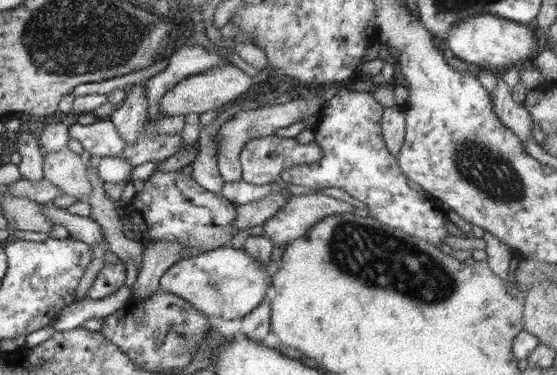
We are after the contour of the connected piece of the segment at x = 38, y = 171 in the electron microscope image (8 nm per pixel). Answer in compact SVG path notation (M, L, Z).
M19 132L16 135L16 144L17 144L17 151L21 154L21 161L17 165L20 175L23 180L27 180L29 182L39 182L44 179L44 153L41 151L39 147L37 137L30 133Z

